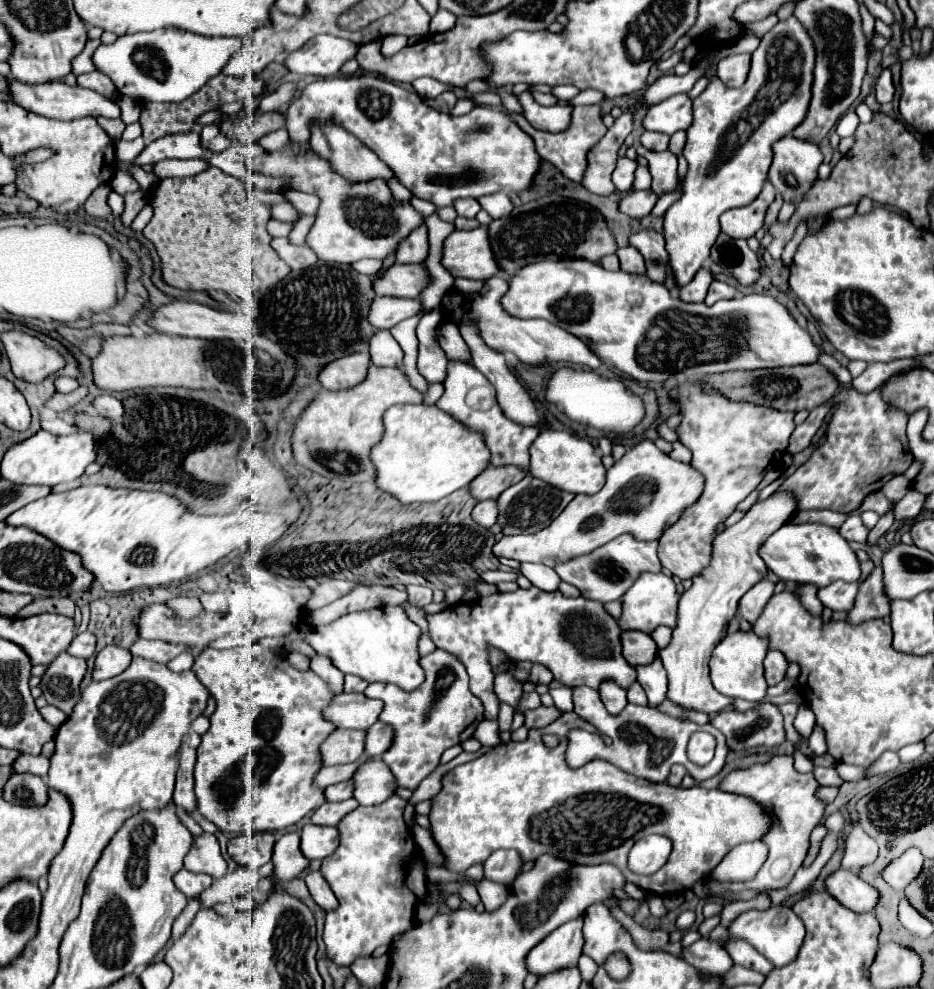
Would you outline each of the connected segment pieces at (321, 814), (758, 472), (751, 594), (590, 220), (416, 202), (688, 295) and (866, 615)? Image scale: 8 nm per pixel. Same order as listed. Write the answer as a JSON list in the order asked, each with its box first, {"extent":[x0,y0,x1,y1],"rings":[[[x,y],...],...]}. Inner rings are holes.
[{"extent":[311,798,357,826],"rings":[[[349,798],[343,802],[327,802],[323,804],[323,808],[315,810],[315,814],[311,816],[311,822],[317,826],[337,826],[339,820],[343,820],[343,816],[347,816],[347,812],[353,812],[357,808],[357,800]]]},{"extent":[659,380,795,580],"rings":[[[699,380],[685,382],[685,388],[689,390],[687,398],[681,396],[679,388],[673,388],[669,392],[669,398],[679,404],[681,424],[677,428],[677,436],[679,442],[683,442],[693,452],[691,466],[705,476],[705,490],[699,496],[699,500],[691,508],[687,508],[687,512],[683,512],[683,516],[679,516],[679,520],[671,524],[667,532],[663,532],[663,536],[659,538],[659,560],[663,568],[667,568],[673,576],[679,576],[681,580],[691,580],[693,576],[699,576],[703,568],[707,568],[711,562],[711,544],[717,534],[717,526],[725,522],[735,512],[737,504],[759,486],[767,468],[775,468],[777,464],[781,464],[781,456],[789,446],[789,436],[795,430],[793,424],[795,412],[763,408],[759,404],[747,404],[745,400],[743,402],[725,400],[721,392],[715,392],[715,388],[703,388]]]},{"extent":[739,580,775,624],"rings":[[[769,580],[757,582],[757,584],[741,598],[741,602],[739,602],[739,614],[741,614],[747,622],[753,624],[753,622],[761,616],[767,600],[769,600],[773,594],[775,594],[775,582],[769,582]]]},{"extent":[487,196,617,276],"rings":[[[543,196],[539,200],[517,206],[511,216],[493,220],[487,226],[499,266],[509,276],[513,276],[515,270],[521,270],[523,266],[539,262],[543,258],[549,260],[583,258],[589,262],[599,262],[603,256],[617,252],[617,242],[611,230],[607,228],[605,218],[601,216],[599,210],[595,210],[585,202],[569,200],[563,196]],[[515,216],[517,216],[517,232],[515,232]]]},{"extent":[411,196,437,218],"rings":[[[417,196],[411,198],[411,204],[413,204],[425,218],[437,210],[437,206],[435,206],[433,202],[429,202],[429,200],[421,200],[421,198],[417,198]]]},{"extent":[679,268,713,302],"rings":[[[701,268],[695,278],[679,290],[679,296],[683,302],[703,302],[709,290],[709,284],[713,282],[713,274],[709,268]]]},{"extent":[847,568,891,624],"rings":[[[875,568],[871,576],[859,584],[859,594],[847,620],[851,620],[851,624],[859,624],[871,618],[885,618],[889,612],[891,600],[887,600],[887,594],[883,592],[883,570]]]}]

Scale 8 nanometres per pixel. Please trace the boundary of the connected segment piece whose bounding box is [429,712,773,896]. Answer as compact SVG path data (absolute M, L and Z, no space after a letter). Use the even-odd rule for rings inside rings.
M567 712L547 728L529 730L529 738L525 742L501 744L477 760L455 766L443 776L443 788L433 798L433 810L429 814L429 820L433 838L447 858L447 870L461 874L473 864L483 864L487 856L499 848L517 850L523 862L535 860L541 852L551 852L553 856L565 858L575 864L615 864L623 872L627 882L641 886L645 892L665 896L673 892L691 890L695 882L711 868L715 868L733 846L759 840L769 832L773 816L757 800L751 800L747 796L729 794L723 790L707 790L701 786L673 788L669 784L653 784L635 778L605 760L591 760L577 770L569 768L565 762L565 750L567 734L573 728L595 730L587 720L579 718L575 712ZM541 734L557 734L561 738L561 744L555 750L549 750L543 746ZM637 834L639 838L649 834L663 834L673 842L673 852L669 860L661 866L659 872L655 872L653 878L635 876L627 868L627 856L637 840Z

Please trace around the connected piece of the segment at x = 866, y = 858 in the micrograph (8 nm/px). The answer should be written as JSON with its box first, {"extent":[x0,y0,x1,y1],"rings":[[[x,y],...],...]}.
{"extent":[841,826,879,872],"rings":[[[855,826],[847,838],[847,848],[845,848],[841,868],[857,872],[859,868],[873,864],[877,860],[877,854],[879,854],[879,848],[875,840],[871,840],[871,836],[867,836],[867,832],[863,832],[861,826]]]}

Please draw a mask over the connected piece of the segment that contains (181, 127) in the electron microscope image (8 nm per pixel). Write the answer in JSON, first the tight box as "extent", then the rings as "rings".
{"extent":[141,74,265,144],"rings":[[[219,74],[215,78],[211,78],[195,96],[187,98],[185,102],[181,104],[157,104],[157,102],[149,102],[143,106],[141,110],[141,126],[143,126],[143,138],[145,138],[145,144],[151,144],[153,140],[157,138],[163,138],[163,136],[169,136],[169,134],[179,134],[179,132],[187,132],[187,130],[193,130],[195,126],[195,120],[209,112],[209,110],[217,110],[221,104],[229,104],[229,102],[237,102],[237,100],[243,100],[249,92],[253,92],[255,96],[261,96],[261,92],[265,92],[265,82],[261,80],[255,80],[255,82],[249,82],[245,78],[231,78],[231,76],[225,76],[225,74]]]}

